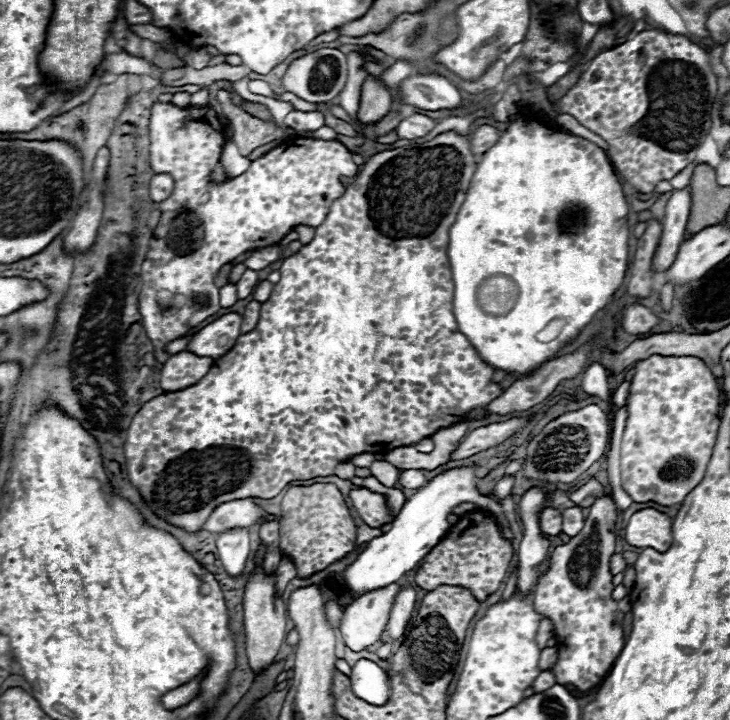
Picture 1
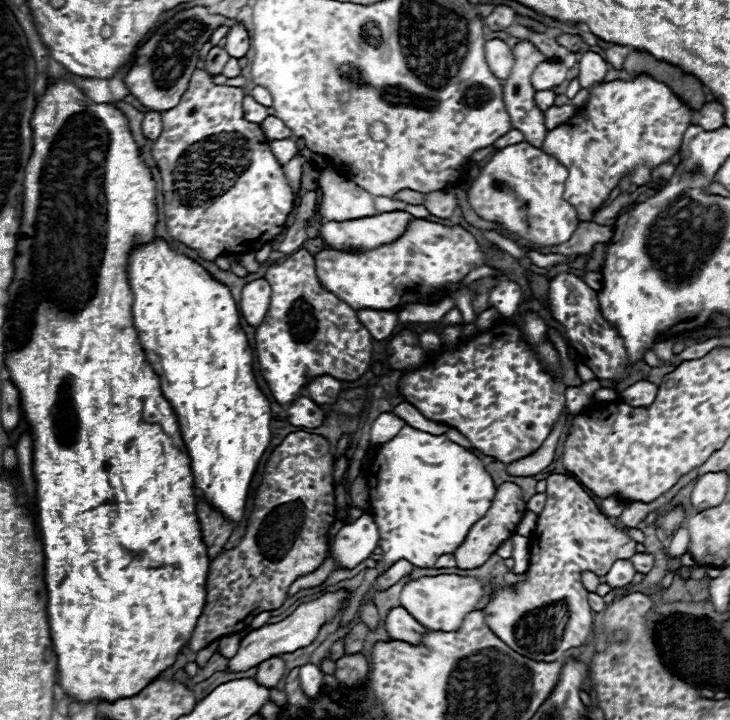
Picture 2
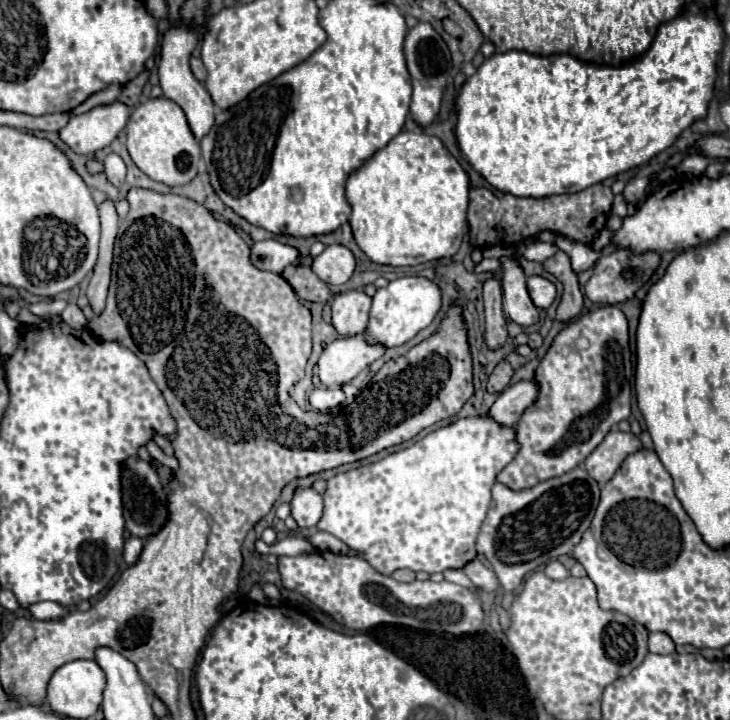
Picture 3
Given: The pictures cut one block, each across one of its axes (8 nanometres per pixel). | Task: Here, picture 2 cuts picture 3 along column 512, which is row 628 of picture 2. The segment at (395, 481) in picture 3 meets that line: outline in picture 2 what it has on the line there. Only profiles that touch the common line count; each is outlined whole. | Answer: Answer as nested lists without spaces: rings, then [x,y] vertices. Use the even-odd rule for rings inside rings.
[[[440,574],[430,578],[412,580],[402,588],[400,606],[406,608],[422,626],[428,630],[458,630],[464,616],[478,608],[484,596],[484,582],[468,576],[454,576],[454,574]]]

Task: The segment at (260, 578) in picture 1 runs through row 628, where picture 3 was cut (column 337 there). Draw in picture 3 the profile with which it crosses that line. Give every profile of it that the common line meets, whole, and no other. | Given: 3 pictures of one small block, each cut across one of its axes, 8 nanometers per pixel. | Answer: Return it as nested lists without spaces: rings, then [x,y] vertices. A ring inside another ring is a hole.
[[[342,244],[326,246],[320,256],[314,258],[312,270],[314,274],[324,280],[326,284],[344,284],[354,272],[354,256],[352,252]]]

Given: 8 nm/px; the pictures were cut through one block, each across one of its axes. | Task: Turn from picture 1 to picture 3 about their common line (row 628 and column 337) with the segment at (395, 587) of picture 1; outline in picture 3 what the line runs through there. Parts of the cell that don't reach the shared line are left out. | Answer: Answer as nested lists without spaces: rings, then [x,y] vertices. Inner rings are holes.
[[[364,334],[334,340],[320,354],[318,378],[324,386],[342,386],[368,368],[374,360],[384,356],[386,350],[388,348],[380,342],[368,342]]]

